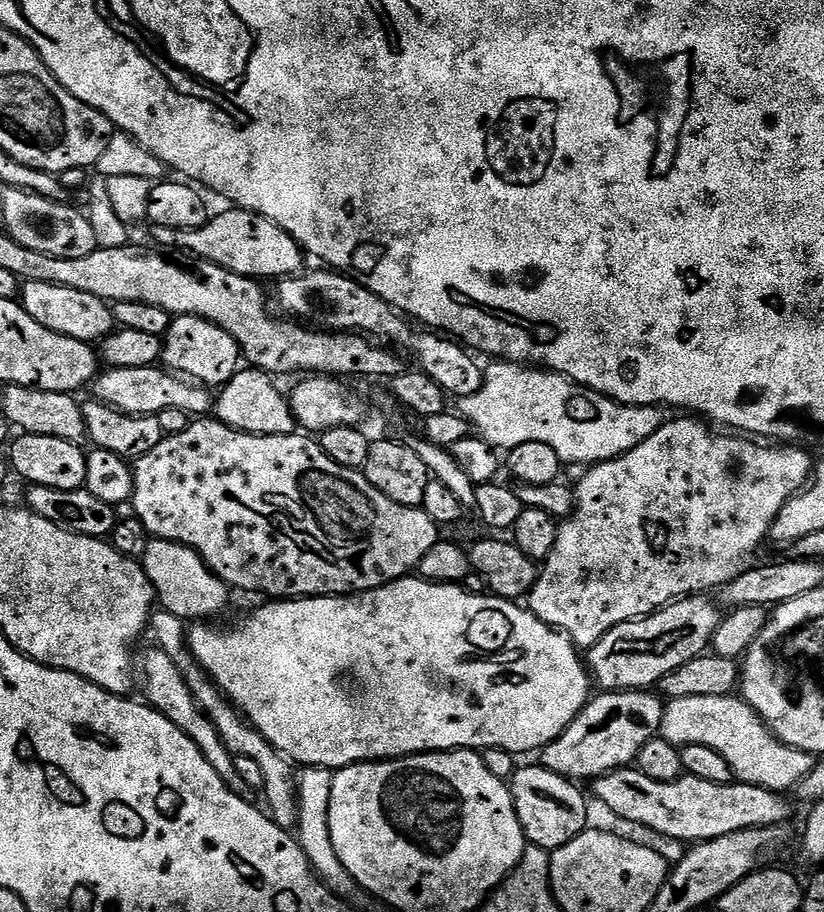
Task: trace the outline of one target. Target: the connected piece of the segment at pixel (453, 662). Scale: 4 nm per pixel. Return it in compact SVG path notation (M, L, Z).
M405 578L386 582L373 592L357 592L350 596L284 598L265 604L268 605L238 621L229 632L224 628L215 628L212 622L193 623L186 632L188 651L240 716L296 766L339 770L352 764L396 760L400 756L416 756L420 752L485 748L501 748L513 754L535 753L558 739L590 699L590 673L576 645L564 633L542 623L527 607L503 600L501 596L477 594L455 584L432 584L429 580Z

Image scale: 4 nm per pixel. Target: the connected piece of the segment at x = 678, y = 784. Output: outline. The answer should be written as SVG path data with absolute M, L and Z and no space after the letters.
M635 767L620 768L606 776L599 776L594 782L596 796L616 816L629 820L632 824L641 824L660 836L669 836L672 840L688 840L699 842L713 840L719 836L729 836L738 830L747 828L769 828L775 824L784 824L788 816L788 804L779 792L772 792L762 786L733 782L730 784L715 784L702 782L702 778L684 774L674 782L654 782L654 778L646 778L646 774L637 772Z

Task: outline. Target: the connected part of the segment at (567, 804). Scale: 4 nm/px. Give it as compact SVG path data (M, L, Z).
M517 767L512 775L510 787L514 810L518 814L518 822L522 826L524 839L528 844L555 850L566 846L566 842L578 838L578 834L582 834L589 827L588 800L580 793L579 783L554 774L549 768L535 767Z

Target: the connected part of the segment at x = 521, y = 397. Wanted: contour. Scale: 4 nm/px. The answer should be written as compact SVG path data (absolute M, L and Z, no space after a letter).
M492 362L484 368L482 390L478 394L470 394L470 398L459 401L458 412L468 421L471 431L487 444L497 450L510 450L514 446L522 446L522 442L546 442L550 450L558 454L558 458L565 465L604 464L607 460L618 458L623 452L634 450L650 434L660 429L662 417L661 409L633 408L626 404L619 404L601 392L595 392L574 383L567 376L559 372L549 372L539 366L525 366L511 362Z

